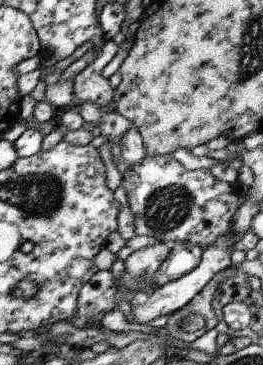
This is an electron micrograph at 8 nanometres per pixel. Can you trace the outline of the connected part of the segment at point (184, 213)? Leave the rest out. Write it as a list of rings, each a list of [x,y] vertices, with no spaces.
[[[172,155],[143,157],[140,164],[130,166],[122,174],[120,186],[126,192],[128,208],[134,215],[134,232],[136,235],[144,235],[158,238],[161,243],[171,245],[180,242],[192,242],[192,244],[210,245],[214,240],[230,234],[230,222],[234,212],[244,204],[244,196],[240,196],[234,186],[226,182],[216,180],[208,169],[186,170]]]

